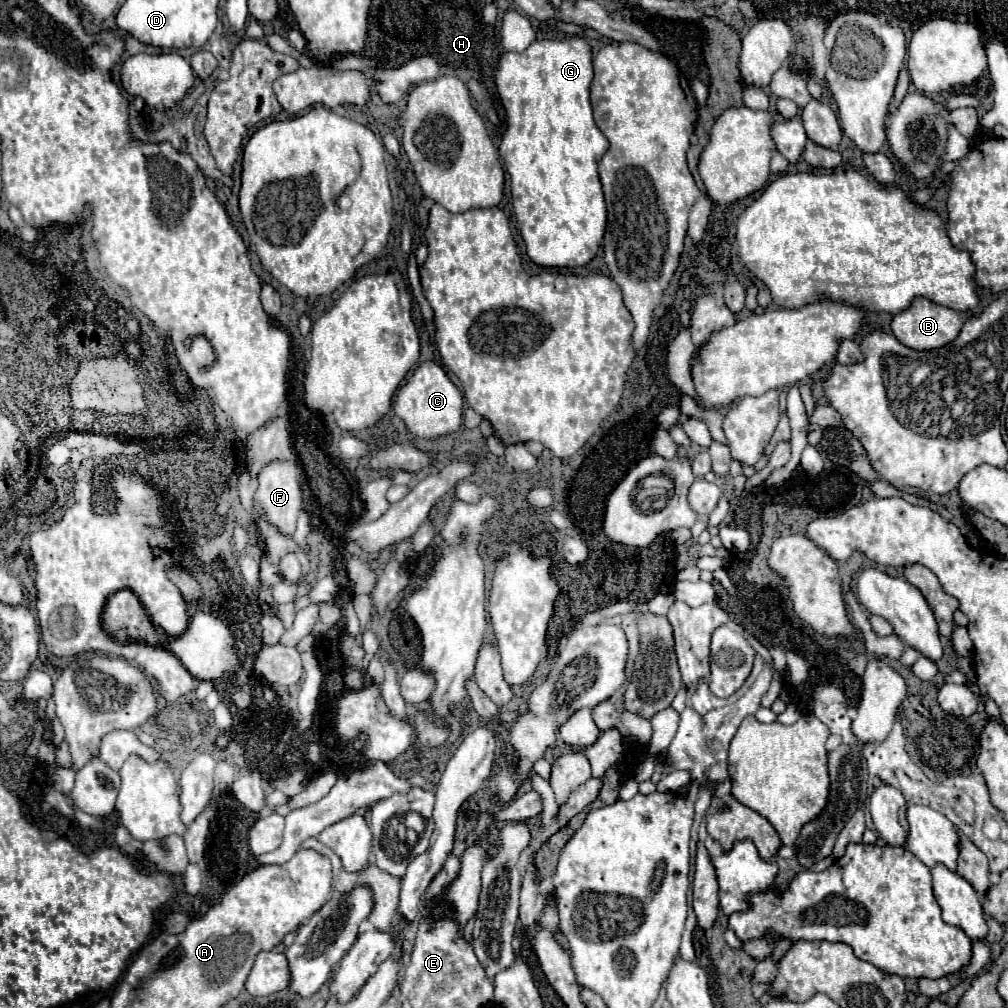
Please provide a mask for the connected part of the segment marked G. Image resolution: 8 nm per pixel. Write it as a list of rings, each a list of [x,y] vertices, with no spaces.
[[[580,36],[534,40],[524,52],[504,52],[492,78],[506,108],[506,132],[500,156],[510,174],[512,204],[526,252],[532,262],[548,268],[576,268],[588,264],[604,236],[606,202],[598,176],[598,162],[608,150],[608,138],[598,130],[590,106],[592,50]]]

